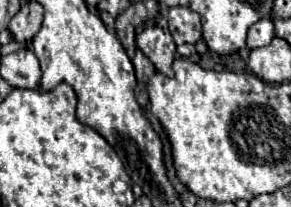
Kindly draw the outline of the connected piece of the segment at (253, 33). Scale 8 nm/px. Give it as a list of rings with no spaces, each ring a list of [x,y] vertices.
[[[264,18],[258,20],[250,30],[248,30],[248,48],[260,48],[260,46],[268,46],[274,38],[274,24],[272,20]]]

